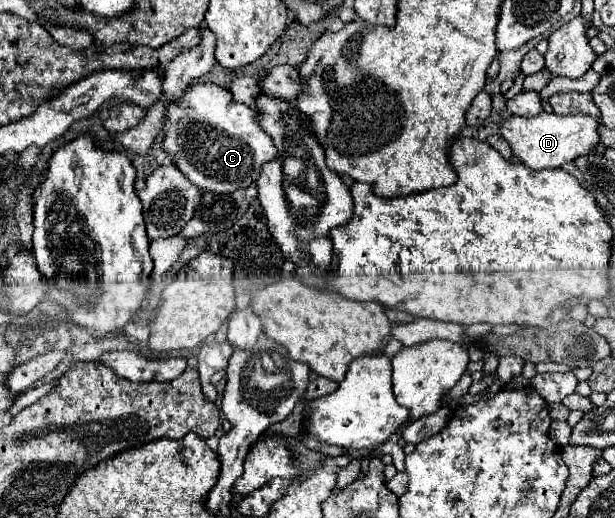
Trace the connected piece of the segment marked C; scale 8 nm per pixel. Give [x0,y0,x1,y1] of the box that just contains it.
[163,84,277,194]

